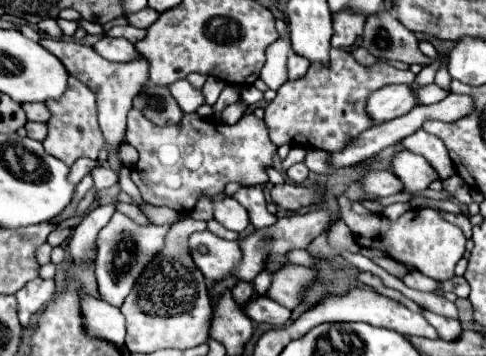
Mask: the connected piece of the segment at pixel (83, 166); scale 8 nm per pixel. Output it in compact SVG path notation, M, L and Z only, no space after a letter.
M80 158L80 160L76 160L74 164L72 164L72 168L70 168L70 182L74 182L74 184L78 184L90 170L94 170L98 166L98 162L96 160L90 160L90 158Z

